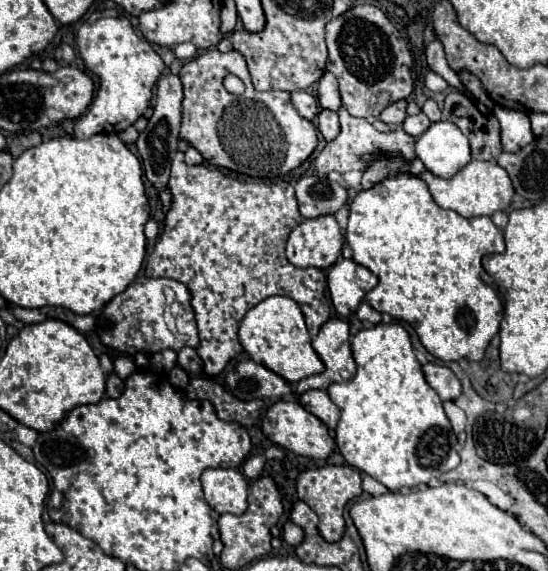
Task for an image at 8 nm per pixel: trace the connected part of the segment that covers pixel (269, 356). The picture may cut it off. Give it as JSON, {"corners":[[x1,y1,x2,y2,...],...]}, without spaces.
{"corners":[[268,297,252,307,240,323,240,343,246,353,258,363,278,373,288,383,298,383,304,377,322,373,326,367,314,347,310,345,310,333,304,323,304,315,296,301,290,297]]}

